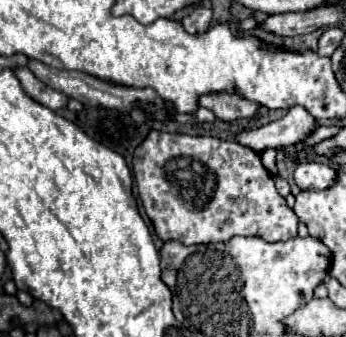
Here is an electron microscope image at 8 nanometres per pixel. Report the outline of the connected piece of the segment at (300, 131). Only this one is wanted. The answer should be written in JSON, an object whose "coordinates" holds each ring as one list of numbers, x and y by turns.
{"coordinates":[[293,106,281,120,255,130,243,130,235,136,235,140,255,152,263,152,265,148,283,148,295,144,311,134,315,128,315,118,309,116,305,108]]}

